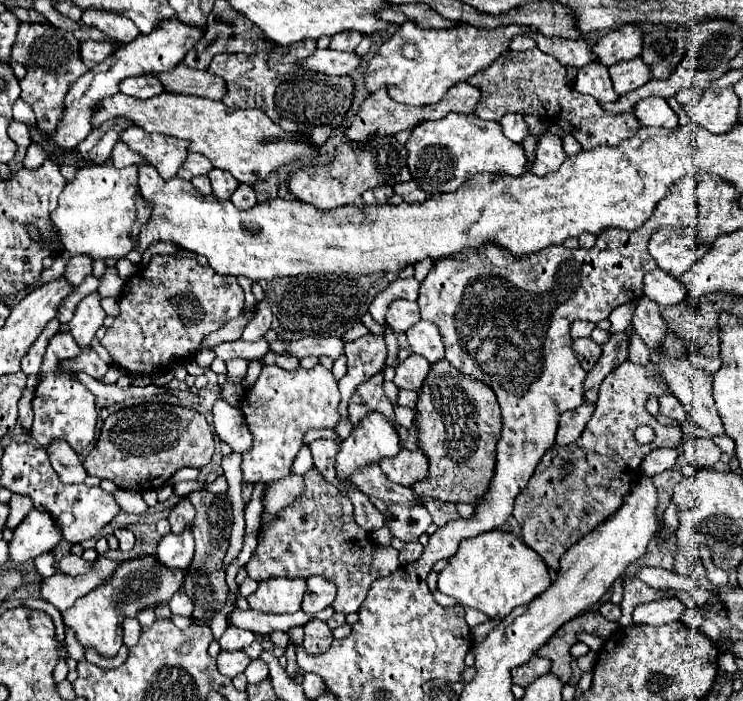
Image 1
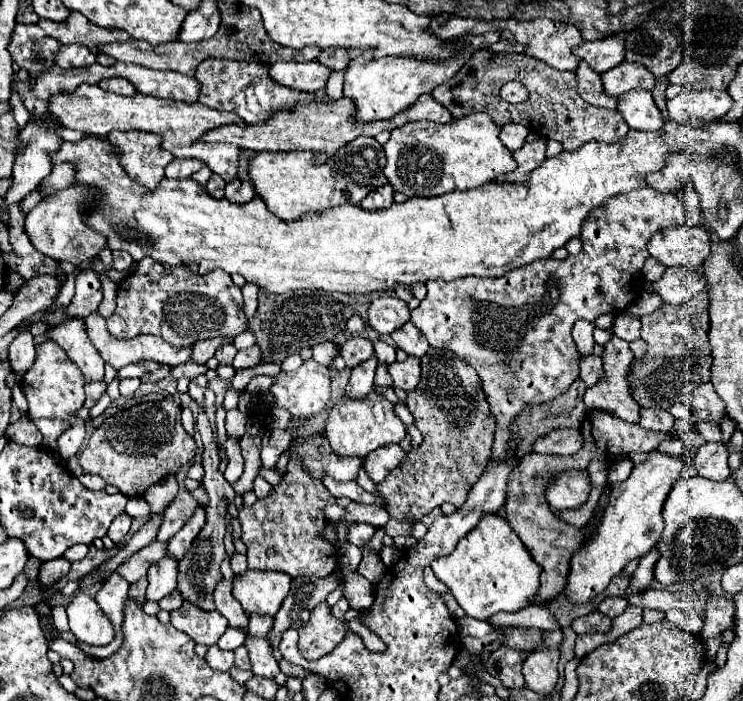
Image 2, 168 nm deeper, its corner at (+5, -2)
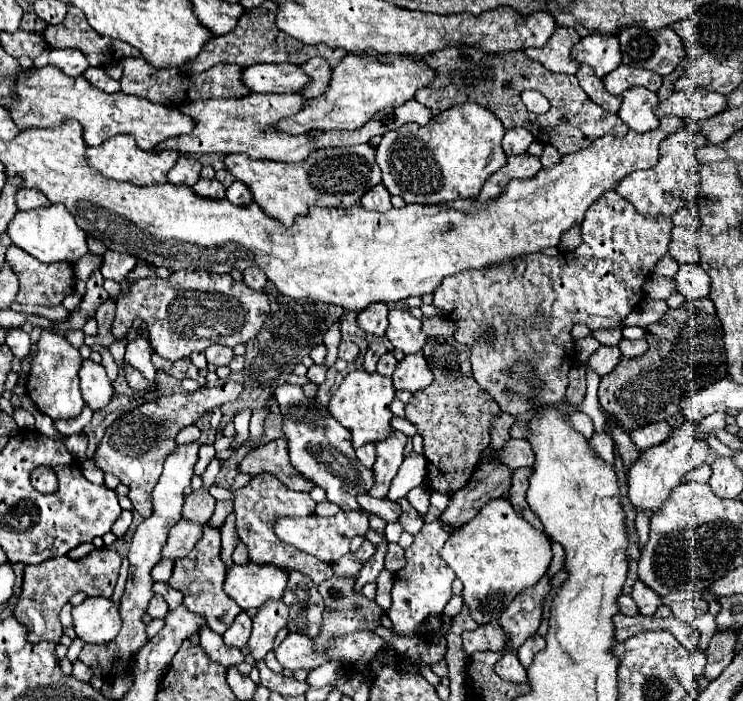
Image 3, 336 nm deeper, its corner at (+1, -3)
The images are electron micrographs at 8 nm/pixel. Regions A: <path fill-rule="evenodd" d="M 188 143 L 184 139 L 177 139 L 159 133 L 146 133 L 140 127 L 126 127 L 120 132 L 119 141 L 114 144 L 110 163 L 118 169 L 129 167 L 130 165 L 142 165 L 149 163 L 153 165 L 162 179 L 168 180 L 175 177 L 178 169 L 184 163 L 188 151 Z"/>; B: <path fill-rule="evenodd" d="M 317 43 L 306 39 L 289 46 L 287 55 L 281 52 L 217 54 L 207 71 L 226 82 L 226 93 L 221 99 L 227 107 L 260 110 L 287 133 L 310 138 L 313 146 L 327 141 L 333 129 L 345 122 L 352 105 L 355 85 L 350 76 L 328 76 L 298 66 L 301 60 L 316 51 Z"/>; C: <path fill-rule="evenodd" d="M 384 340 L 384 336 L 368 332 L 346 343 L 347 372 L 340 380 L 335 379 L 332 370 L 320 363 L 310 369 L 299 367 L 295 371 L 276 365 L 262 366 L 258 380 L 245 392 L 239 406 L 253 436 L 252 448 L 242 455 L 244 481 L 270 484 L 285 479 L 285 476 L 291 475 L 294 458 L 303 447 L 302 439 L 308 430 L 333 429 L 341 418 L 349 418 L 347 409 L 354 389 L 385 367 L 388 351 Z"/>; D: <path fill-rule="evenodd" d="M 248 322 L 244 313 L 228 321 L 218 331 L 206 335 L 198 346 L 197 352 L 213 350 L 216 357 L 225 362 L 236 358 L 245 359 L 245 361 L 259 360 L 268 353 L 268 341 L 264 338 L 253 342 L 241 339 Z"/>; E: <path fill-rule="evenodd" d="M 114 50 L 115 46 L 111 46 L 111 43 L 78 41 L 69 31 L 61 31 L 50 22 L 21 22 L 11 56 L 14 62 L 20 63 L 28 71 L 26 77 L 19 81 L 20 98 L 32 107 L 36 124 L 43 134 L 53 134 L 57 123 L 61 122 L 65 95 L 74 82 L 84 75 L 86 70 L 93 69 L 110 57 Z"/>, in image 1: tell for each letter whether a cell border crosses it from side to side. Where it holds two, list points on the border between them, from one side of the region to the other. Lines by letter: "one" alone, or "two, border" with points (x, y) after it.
A: two, border (119, 140), (122, 140), (148, 162)
B: one
C: two, border (339, 380), (338, 390), (340, 398), (336, 411), (341, 417)
D: two, border (240, 339), (222, 341), (213, 349)
E: two, border (81, 42), (79, 54), (81, 61), (87, 69)

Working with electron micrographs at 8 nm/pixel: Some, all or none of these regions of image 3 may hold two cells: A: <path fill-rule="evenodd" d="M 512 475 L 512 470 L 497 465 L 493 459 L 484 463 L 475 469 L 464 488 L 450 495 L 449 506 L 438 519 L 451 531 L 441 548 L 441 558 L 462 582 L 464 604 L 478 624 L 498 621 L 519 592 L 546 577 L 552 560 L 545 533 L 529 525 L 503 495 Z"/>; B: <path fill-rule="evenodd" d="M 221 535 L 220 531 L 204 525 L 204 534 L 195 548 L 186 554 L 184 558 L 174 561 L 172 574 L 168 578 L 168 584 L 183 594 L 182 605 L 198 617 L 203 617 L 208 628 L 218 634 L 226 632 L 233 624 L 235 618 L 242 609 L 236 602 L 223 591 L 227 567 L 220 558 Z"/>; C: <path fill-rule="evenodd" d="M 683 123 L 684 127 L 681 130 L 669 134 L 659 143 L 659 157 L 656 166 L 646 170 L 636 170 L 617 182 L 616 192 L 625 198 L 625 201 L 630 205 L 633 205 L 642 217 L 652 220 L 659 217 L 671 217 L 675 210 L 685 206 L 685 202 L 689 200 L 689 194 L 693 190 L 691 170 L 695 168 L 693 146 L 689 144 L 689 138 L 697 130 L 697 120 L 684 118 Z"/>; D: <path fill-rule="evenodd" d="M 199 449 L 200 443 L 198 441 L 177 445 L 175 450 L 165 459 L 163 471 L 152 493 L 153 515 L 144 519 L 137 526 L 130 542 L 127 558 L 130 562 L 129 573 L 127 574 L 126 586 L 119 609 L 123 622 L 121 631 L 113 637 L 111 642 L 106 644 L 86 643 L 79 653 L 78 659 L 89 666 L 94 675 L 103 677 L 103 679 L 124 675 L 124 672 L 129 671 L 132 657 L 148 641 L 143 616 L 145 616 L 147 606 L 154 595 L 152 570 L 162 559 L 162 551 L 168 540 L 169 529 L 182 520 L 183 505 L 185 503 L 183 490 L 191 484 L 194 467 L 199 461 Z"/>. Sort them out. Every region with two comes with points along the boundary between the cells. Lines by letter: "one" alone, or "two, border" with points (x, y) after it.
A: two, border (503, 497), (489, 499), (471, 519), (451, 532)
B: one
C: one
D: one

